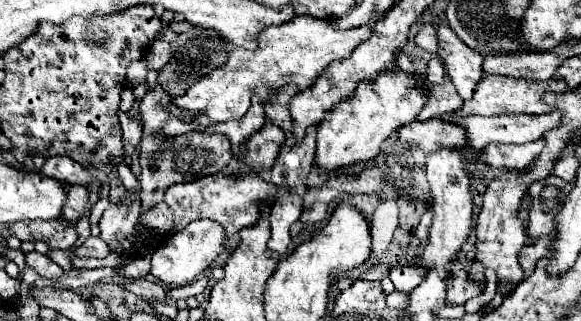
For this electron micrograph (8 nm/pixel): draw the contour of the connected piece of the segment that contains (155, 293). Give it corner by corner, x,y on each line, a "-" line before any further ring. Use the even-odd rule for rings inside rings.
125,279
123,289
143,297
145,301
163,301
165,299
165,289
149,279

